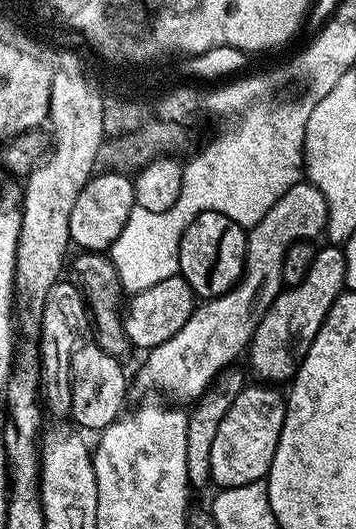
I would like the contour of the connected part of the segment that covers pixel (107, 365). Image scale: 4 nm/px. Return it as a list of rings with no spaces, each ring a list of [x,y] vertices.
[[[92,341],[85,342],[73,352],[73,403],[70,415],[71,418],[76,418],[77,428],[85,432],[99,433],[120,418],[125,410],[124,394],[128,391],[128,383],[124,380],[124,367],[120,363],[122,362],[117,356],[104,352]]]

